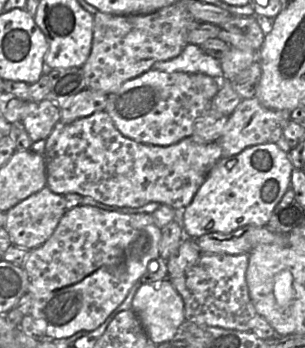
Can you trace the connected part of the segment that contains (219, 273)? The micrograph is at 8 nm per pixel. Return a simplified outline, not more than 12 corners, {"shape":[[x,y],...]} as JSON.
{"shape":[[202,253],[167,277],[185,320],[251,331],[247,253]]}

